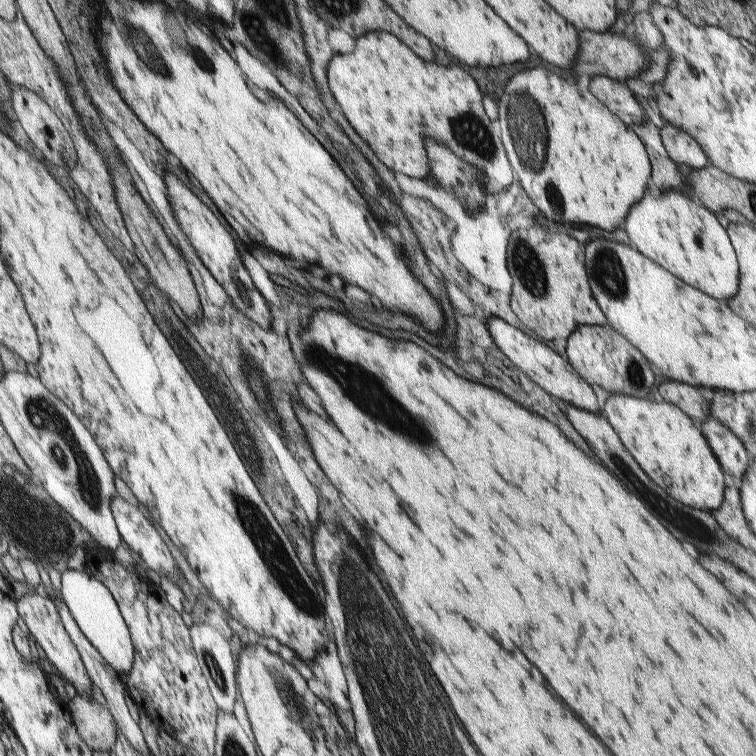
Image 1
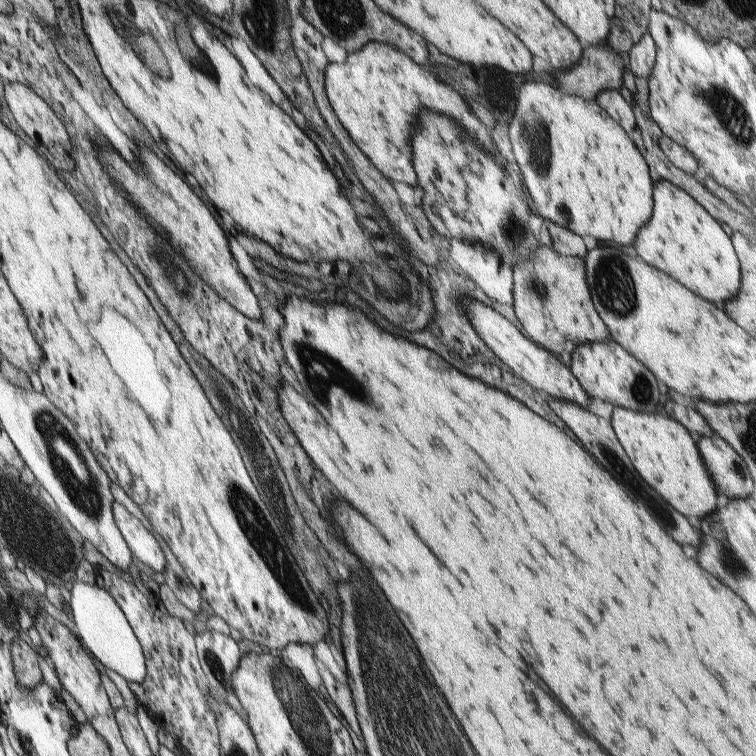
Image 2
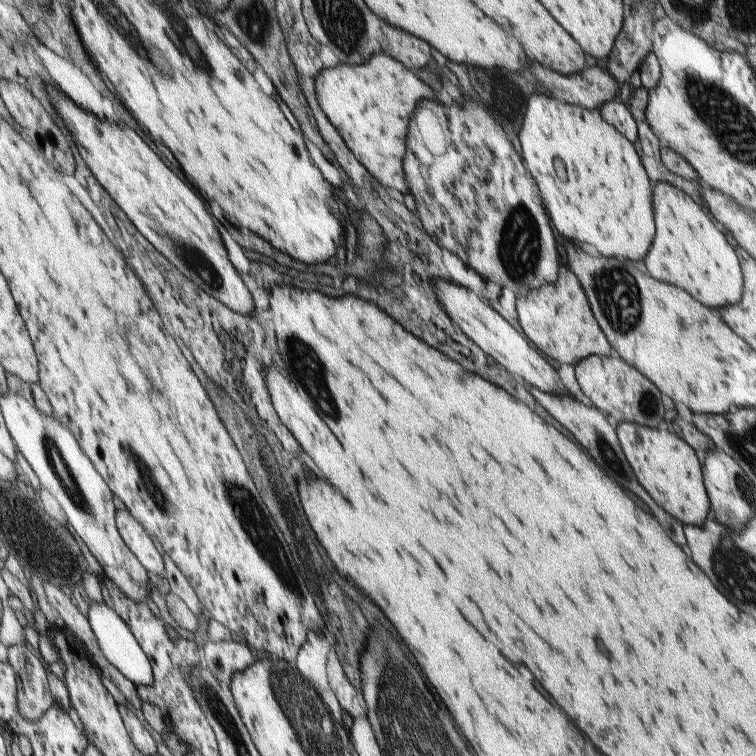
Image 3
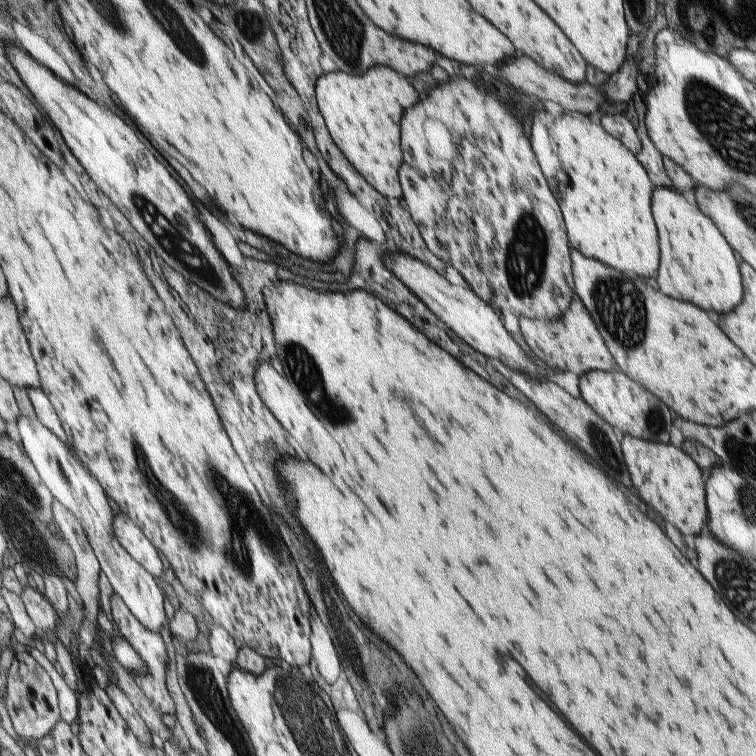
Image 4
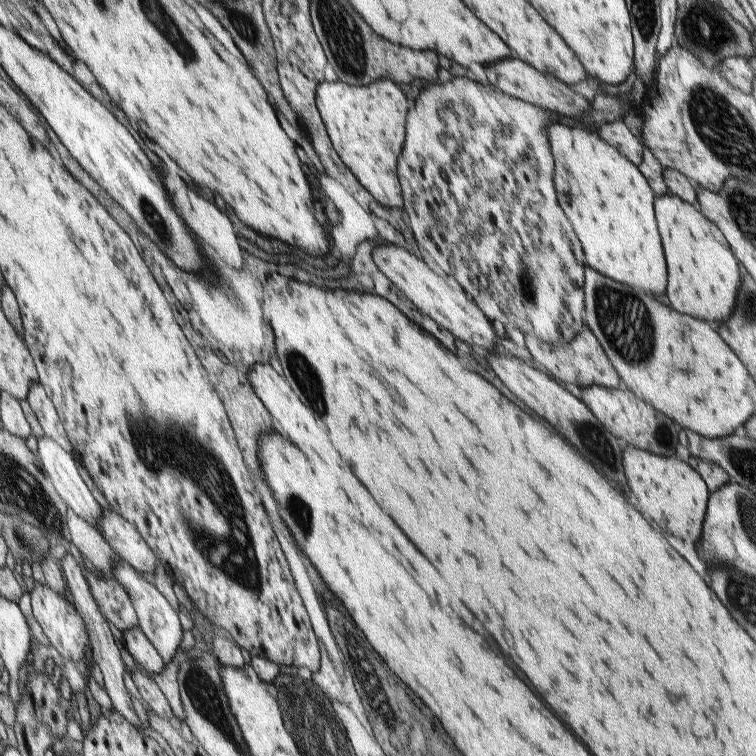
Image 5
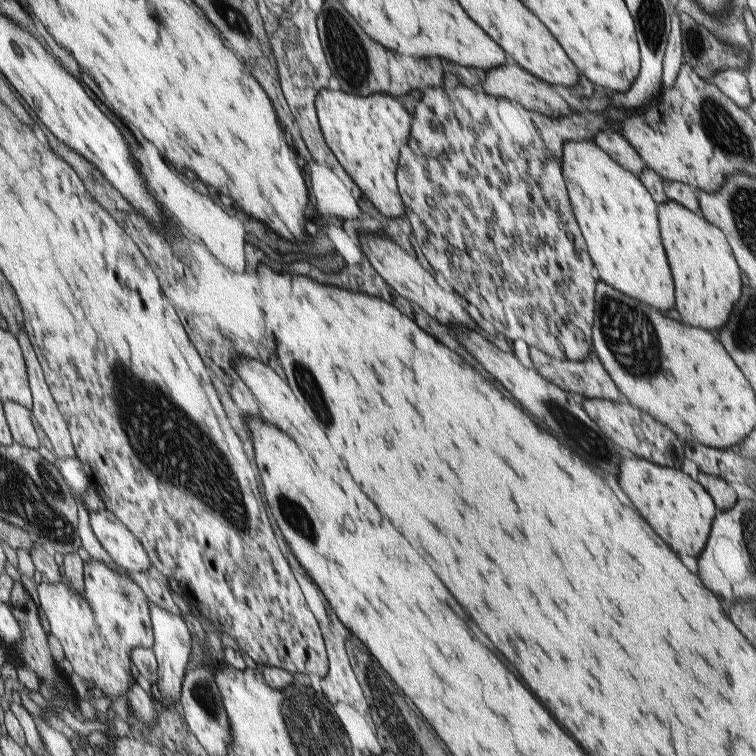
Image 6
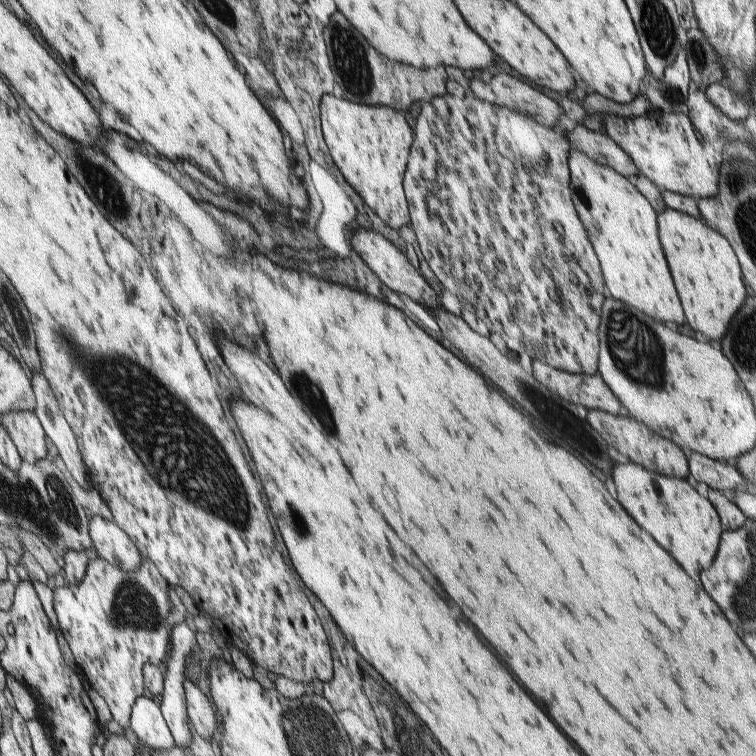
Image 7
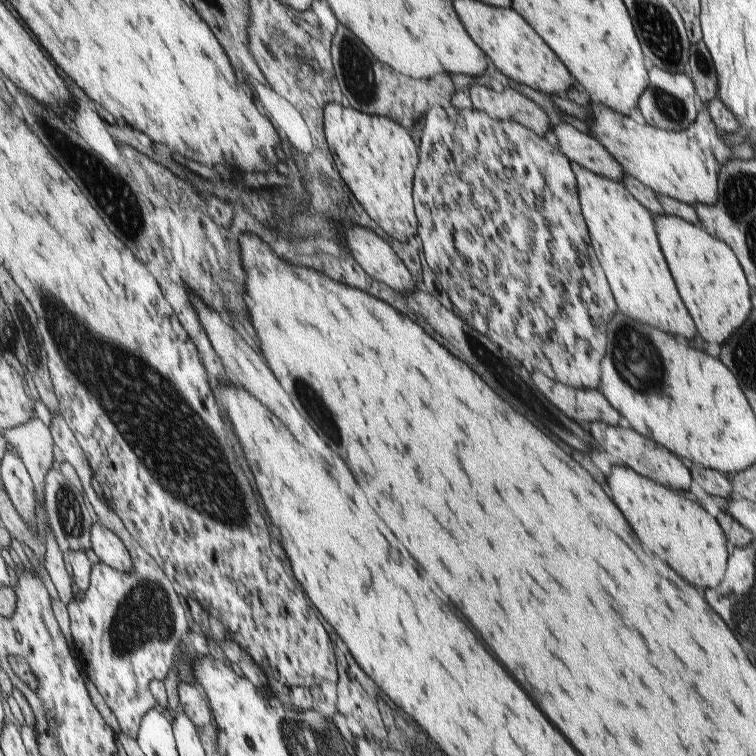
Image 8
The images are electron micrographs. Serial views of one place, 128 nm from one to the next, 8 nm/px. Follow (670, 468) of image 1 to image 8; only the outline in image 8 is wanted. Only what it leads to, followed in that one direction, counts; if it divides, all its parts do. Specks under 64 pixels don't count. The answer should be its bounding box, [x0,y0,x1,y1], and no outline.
[608,465,729,588]

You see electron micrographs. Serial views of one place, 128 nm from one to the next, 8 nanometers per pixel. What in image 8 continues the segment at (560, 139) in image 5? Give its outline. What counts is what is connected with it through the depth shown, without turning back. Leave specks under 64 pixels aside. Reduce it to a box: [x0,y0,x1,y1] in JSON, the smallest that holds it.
[571,161,697,340]

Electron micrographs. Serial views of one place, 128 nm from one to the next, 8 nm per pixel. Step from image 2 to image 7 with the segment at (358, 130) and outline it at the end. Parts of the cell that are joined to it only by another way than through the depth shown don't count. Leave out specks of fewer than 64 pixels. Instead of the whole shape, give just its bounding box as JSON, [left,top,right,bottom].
[319,94,414,230]

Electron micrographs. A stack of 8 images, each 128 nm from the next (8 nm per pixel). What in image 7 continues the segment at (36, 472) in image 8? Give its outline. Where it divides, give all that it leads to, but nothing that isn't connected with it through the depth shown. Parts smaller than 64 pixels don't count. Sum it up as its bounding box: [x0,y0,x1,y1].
[3,411,49,464]

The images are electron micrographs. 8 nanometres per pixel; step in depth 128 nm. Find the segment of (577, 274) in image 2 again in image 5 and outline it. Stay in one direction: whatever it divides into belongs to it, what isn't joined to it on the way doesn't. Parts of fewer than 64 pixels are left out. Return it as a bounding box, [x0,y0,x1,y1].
[525,327,622,390]

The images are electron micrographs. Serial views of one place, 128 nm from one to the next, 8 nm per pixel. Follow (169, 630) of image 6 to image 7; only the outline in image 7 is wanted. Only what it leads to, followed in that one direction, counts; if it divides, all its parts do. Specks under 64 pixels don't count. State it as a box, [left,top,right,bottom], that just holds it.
[161,622,198,749]

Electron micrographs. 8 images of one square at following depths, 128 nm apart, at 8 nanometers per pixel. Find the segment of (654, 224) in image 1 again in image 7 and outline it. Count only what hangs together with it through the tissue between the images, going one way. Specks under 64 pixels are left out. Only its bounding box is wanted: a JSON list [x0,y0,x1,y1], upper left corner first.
[658,208,746,340]

